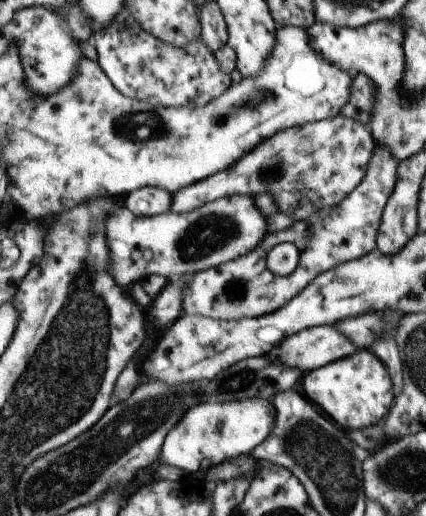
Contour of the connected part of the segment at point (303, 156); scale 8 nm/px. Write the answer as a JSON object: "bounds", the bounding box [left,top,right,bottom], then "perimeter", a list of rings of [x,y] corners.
{"bounds":[169,115,376,219],"perimeter":[[[336,115],[335,117],[329,117],[328,119],[322,119],[313,123],[304,123],[300,126],[292,126],[292,128],[287,128],[284,130],[279,130],[275,132],[272,136],[268,136],[267,139],[260,141],[251,151],[244,153],[235,163],[229,164],[228,168],[224,170],[212,173],[209,177],[204,177],[202,180],[196,181],[195,183],[188,184],[188,186],[183,186],[179,188],[176,192],[171,193],[171,201],[169,204],[170,213],[187,213],[195,208],[200,208],[204,203],[213,201],[217,198],[229,197],[232,195],[248,195],[251,197],[256,197],[261,192],[268,192],[276,200],[278,205],[278,210],[294,217],[296,219],[307,217],[309,214],[320,211],[321,208],[335,207],[347,194],[352,192],[352,189],[359,184],[359,182],[364,178],[367,171],[367,164],[372,156],[372,151],[376,147],[376,142],[371,139],[371,134],[366,126],[352,120],[348,117],[343,117]]]}

